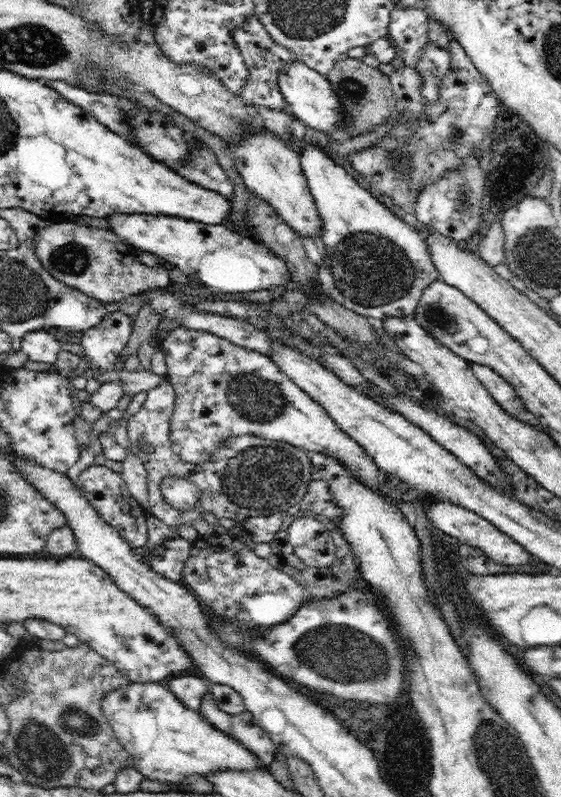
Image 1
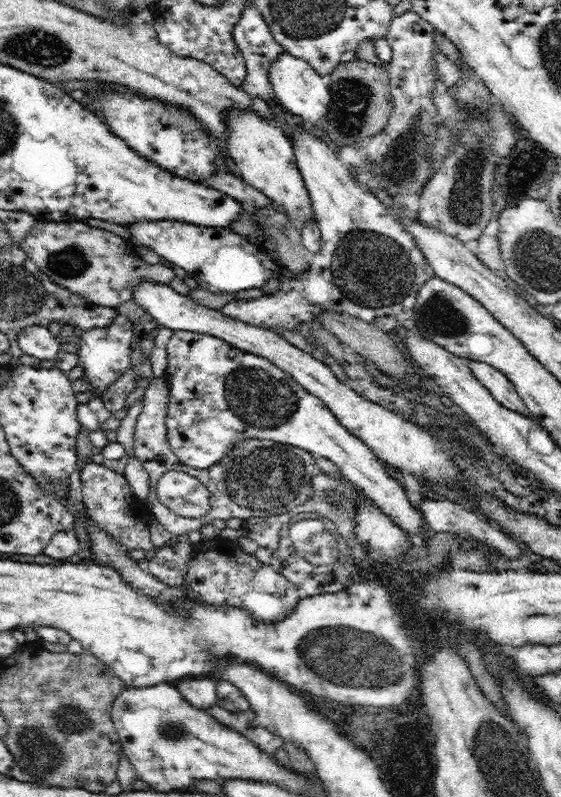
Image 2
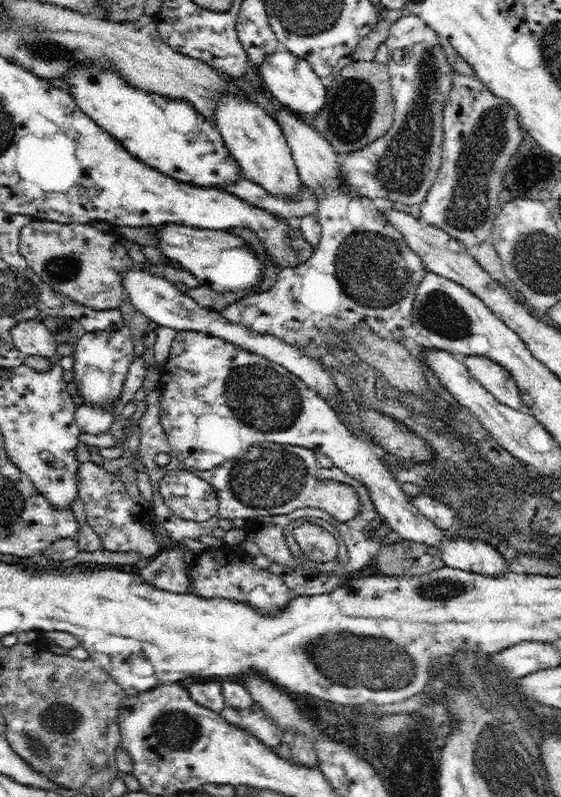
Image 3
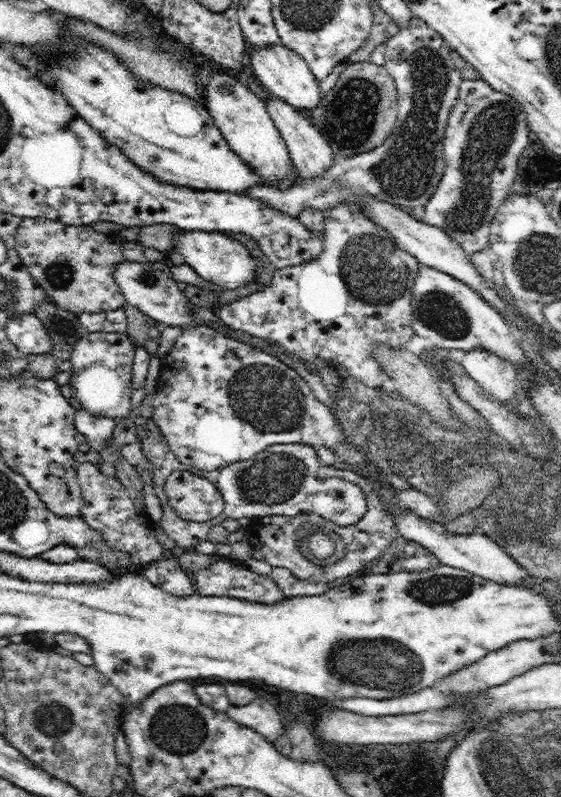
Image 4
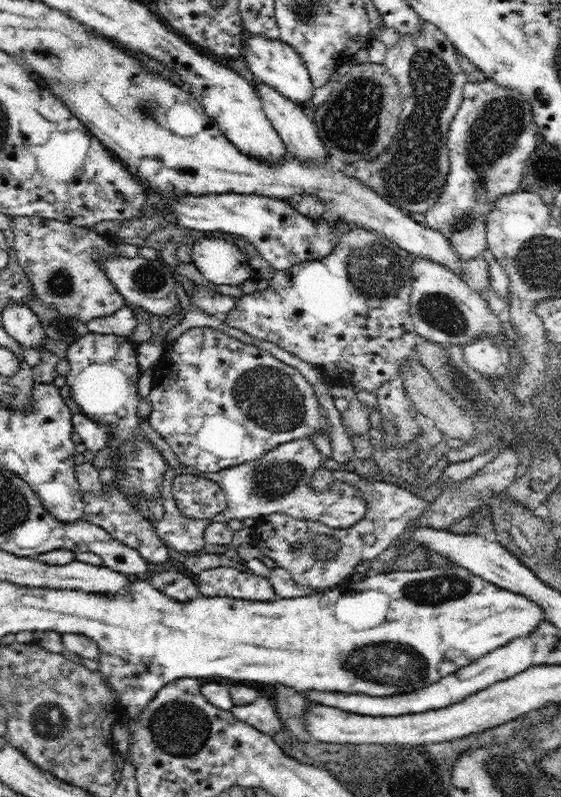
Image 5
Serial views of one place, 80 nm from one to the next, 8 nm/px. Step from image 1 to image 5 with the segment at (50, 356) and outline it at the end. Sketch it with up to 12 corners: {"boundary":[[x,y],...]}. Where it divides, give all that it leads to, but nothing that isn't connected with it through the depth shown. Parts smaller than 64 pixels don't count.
{"boundary":[[24,303],[3,308],[3,327],[23,349],[43,349],[45,330]]}

